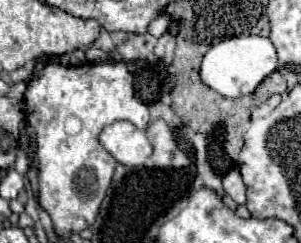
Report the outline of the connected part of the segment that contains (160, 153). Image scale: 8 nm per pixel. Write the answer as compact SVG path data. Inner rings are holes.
M156 120L146 130L148 140L154 148L152 162L156 168L186 168L190 158L184 150L178 148L170 126L164 120Z

